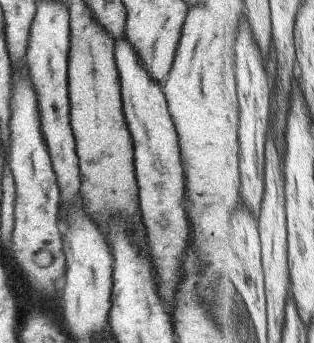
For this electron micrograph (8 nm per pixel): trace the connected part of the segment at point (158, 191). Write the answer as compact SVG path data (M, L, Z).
M117 38L115 42L113 42L113 54L115 54L115 66L117 66L117 72L119 72L119 82L121 82L121 106L123 108L122 113L125 116L125 122L127 122L127 128L129 128L129 134L131 134L131 140L133 140L133 158L135 158L135 180L137 180L137 188L139 188L139 214L141 214L141 220L143 220L143 226L145 226L145 232L147 232L147 238L149 238L149 248L151 248L151 252L153 252L153 270L155 270L155 278L157 278L157 296L159 296L159 300L161 300L161 304L163 304L163 308L167 308L169 310L169 315L171 314L171 310L173 310L173 288L175 288L175 284L179 282L179 278L177 278L177 262L179 262L179 258L181 258L181 250L183 250L183 246L185 246L185 218L183 218L183 210L181 210L181 194L183 194L183 172L181 172L181 164L179 164L179 150L177 150L177 134L175 134L175 128L173 128L173 124L171 124L171 118L169 118L169 112L167 112L167 104L165 104L165 98L163 98L163 92L161 92L161 88L157 86L157 82L155 80L151 80L151 76L145 72L145 68L143 68L143 64L141 64L141 60L139 60L139 56L137 56L137 52L135 52L135 48L123 38Z

